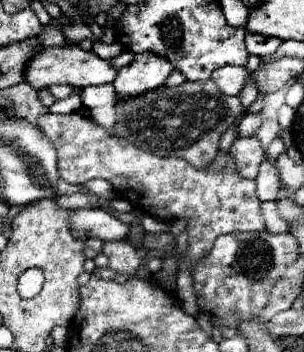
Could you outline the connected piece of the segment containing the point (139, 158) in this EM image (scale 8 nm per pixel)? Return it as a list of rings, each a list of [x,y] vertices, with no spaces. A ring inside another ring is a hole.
[[[78,112],[46,114],[40,118],[40,128],[58,152],[58,172],[66,182],[86,184],[92,178],[104,178],[110,180],[118,194],[126,196],[136,208],[146,210],[160,220],[188,218],[188,258],[180,256],[180,270],[186,262],[190,262],[192,270],[220,234],[238,230],[260,232],[266,228],[254,180],[240,178],[234,170],[232,156],[226,152],[218,152],[216,162],[212,162],[208,170],[196,170],[182,158],[160,158],[132,146],[124,138],[108,136],[108,132],[92,122],[92,118]]]

